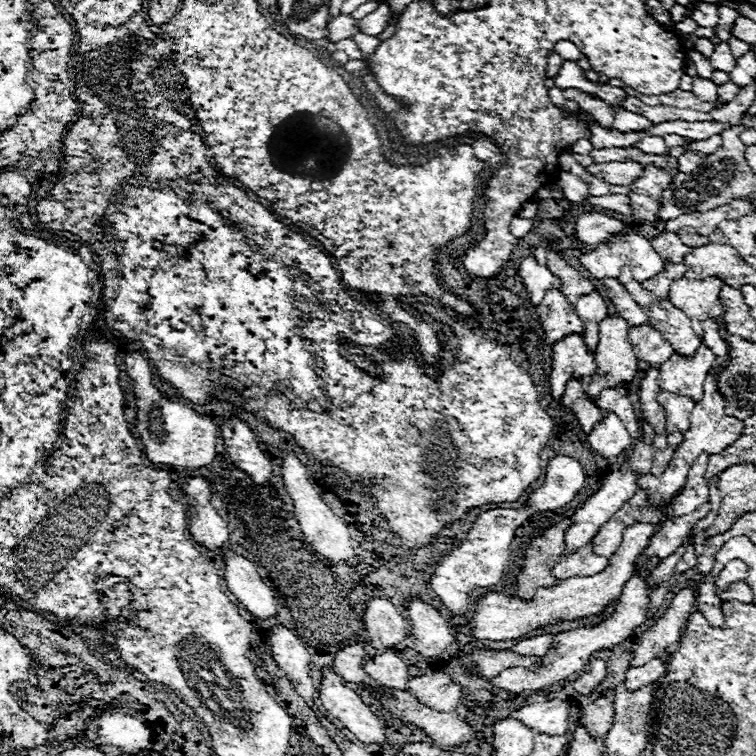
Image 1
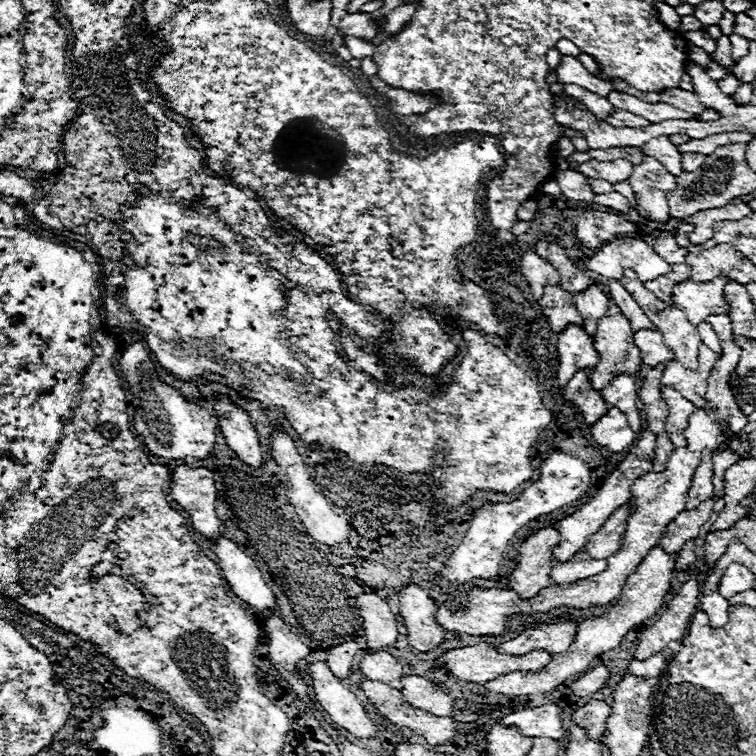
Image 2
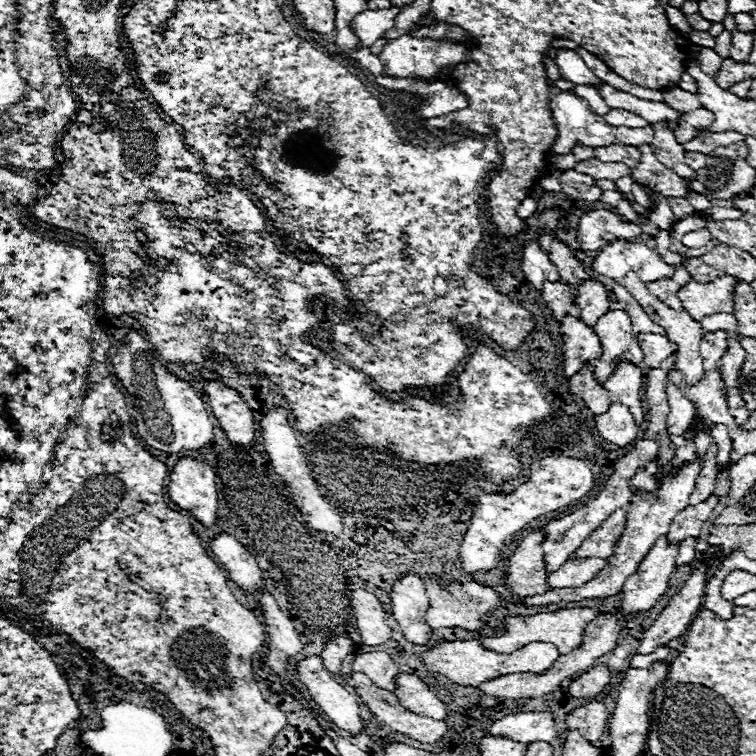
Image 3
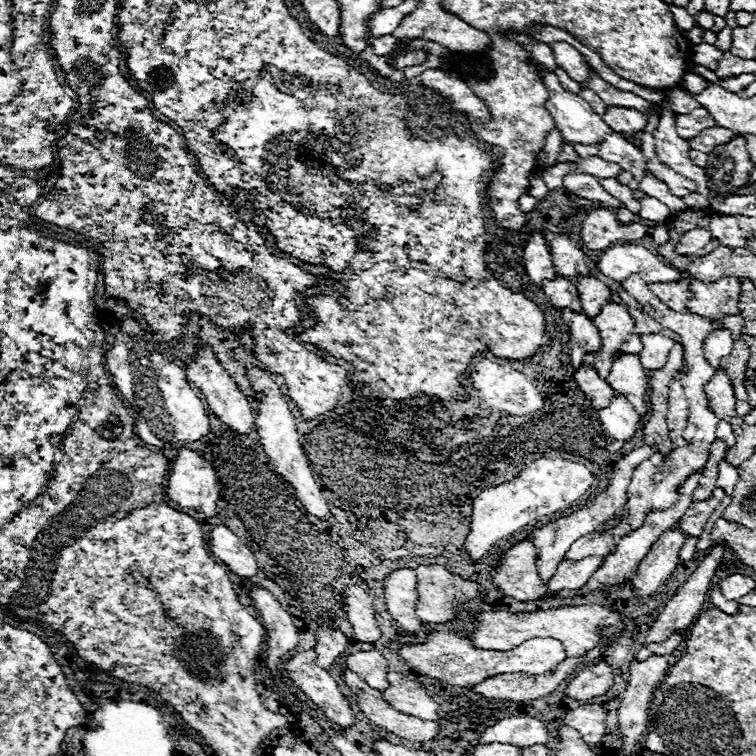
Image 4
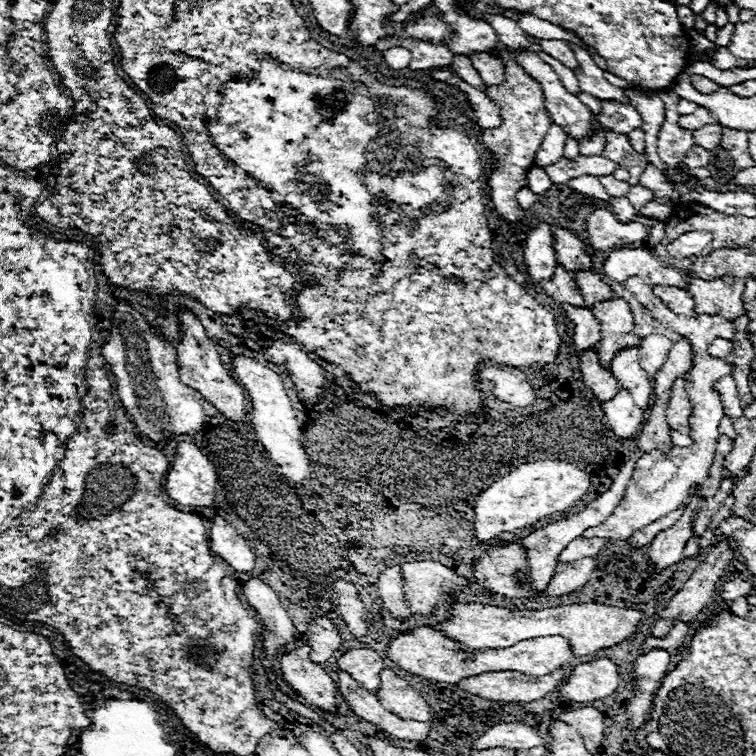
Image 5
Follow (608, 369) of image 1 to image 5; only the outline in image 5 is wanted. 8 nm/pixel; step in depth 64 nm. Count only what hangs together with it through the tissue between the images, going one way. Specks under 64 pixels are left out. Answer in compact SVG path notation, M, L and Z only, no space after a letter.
M616 298L598 302L594 304L594 316L600 320L602 328L600 346L596 350L604 366L610 366L610 360L620 348L640 344L640 338L634 334L634 316L626 300Z

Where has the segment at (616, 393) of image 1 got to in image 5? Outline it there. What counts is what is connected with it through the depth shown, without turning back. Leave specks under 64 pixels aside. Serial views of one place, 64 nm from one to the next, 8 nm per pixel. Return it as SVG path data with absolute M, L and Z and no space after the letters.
M622 348L612 358L610 368L614 376L620 380L620 386L632 392L636 404L640 408L648 408L652 396L652 384L650 384L650 376L644 374L644 370L640 368L638 354L640 354L638 348Z

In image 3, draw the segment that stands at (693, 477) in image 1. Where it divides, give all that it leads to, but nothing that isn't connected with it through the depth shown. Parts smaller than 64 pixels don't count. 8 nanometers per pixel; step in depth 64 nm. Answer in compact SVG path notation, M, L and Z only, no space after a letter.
M712 444L702 460L702 472L698 476L696 488L692 492L692 500L690 504L698 504L704 502L708 496L714 494L714 484L716 484L716 474L718 474L718 466L716 466L716 454L718 454L718 446Z

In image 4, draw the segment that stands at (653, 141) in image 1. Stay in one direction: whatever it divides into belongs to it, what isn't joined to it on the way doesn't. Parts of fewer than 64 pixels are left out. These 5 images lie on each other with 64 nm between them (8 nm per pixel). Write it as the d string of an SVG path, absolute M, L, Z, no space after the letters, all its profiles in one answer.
M666 96L662 100L662 108L664 108L664 114L660 118L658 128L654 130L658 160L664 162L674 172L678 172L680 176L696 182L696 186L700 190L706 190L708 188L706 170L698 168L690 162L690 158L688 158L688 150L690 150L688 140L678 136L678 132L676 132L676 112L672 110L672 104L668 102Z

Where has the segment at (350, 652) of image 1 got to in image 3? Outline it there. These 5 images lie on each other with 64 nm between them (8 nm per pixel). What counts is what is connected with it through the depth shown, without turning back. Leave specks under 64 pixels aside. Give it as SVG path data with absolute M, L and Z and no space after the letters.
M332 636L332 638L328 638L326 646L324 646L322 654L320 654L324 668L328 668L330 672L340 672L342 660L354 648L356 648L356 644L350 638L344 638L344 636Z

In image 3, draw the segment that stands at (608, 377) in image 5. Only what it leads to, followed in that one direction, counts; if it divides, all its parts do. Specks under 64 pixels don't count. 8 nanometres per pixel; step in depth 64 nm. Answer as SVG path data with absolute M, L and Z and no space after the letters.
M588 362L582 366L578 374L570 378L570 390L584 400L584 404L592 410L592 414L606 412L608 406L612 404L608 390L602 384L598 384L598 380L594 378L592 366Z

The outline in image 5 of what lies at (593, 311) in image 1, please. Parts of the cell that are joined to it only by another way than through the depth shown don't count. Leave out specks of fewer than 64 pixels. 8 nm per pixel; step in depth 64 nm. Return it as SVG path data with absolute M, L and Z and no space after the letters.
M576 270L574 278L580 292L584 292L584 304L588 306L594 306L594 302L600 302L600 300L610 300L614 296L612 288L604 284L598 278L598 274L594 274L592 270Z

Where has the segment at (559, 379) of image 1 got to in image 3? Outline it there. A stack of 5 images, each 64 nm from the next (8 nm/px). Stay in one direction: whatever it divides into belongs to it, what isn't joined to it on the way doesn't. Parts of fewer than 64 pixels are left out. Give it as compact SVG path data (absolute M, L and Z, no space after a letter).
M564 316L560 332L564 336L564 374L570 378L584 362L600 356L600 338L588 324L574 316Z

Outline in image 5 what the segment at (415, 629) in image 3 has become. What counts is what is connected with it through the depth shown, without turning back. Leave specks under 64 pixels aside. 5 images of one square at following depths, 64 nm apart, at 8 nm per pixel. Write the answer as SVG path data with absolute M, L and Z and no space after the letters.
M392 566L386 568L380 576L378 576L378 594L384 602L384 608L396 616L396 618L406 618L412 612L408 610L408 604L404 600L404 592L402 592L402 576L400 576L400 566Z

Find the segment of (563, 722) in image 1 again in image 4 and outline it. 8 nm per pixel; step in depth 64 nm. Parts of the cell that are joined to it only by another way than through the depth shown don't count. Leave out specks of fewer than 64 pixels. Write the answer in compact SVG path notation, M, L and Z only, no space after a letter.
M516 716L516 718L504 718L490 726L482 736L480 744L514 744L518 748L528 748L534 744L546 744L550 740L548 730L538 718L530 716Z

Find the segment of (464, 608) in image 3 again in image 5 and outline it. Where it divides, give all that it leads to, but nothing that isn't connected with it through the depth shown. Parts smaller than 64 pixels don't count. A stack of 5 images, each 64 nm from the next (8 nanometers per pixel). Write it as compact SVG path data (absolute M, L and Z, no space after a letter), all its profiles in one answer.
M422 560L422 562L404 562L400 564L402 578L404 578L404 598L412 612L432 616L438 600L458 586L466 586L468 582L452 572L450 568L442 566L436 560Z

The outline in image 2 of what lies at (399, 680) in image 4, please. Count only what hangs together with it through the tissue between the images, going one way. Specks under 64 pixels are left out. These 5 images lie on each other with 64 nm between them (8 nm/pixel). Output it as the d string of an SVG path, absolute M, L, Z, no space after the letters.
M402 676L400 692L412 708L420 708L434 716L450 716L452 712L452 700L448 694L422 676Z

